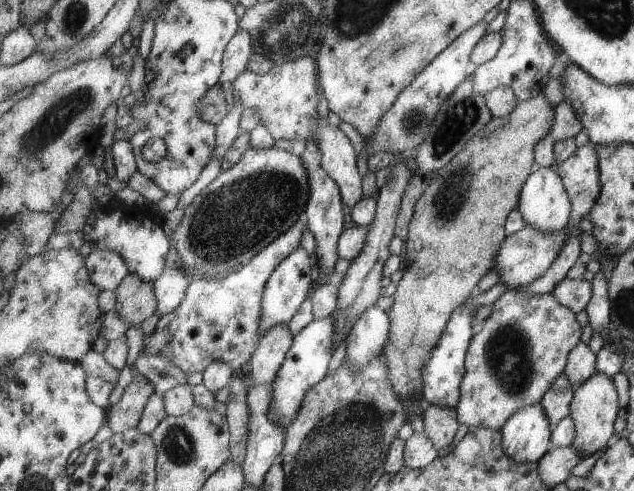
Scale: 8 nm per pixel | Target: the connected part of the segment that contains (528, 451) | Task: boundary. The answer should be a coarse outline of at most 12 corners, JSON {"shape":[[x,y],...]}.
{"shape":[[542,404],[521,408],[501,431],[505,452],[537,464],[553,447]]}

